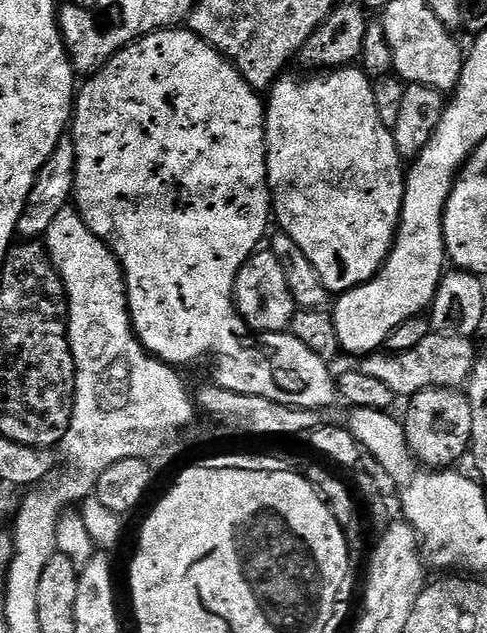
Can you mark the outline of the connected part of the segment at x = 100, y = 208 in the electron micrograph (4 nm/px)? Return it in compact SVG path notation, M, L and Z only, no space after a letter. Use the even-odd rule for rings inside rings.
M174 26L164 30L151 32L147 36L140 37L133 41L121 51L110 56L96 72L88 77L89 80L85 85L80 85L79 91L75 96L75 107L71 117L71 139L75 146L75 154L77 155L77 177L75 178L75 186L73 187L73 200L78 212L81 213L83 222L92 232L98 236L100 240L105 241L110 248L113 249L113 255L116 256L119 263L121 263L121 271L125 274L125 296L129 299L129 317L133 319L133 330L137 333L137 339L140 340L141 345L145 347L145 351L151 356L157 357L162 360L164 364L170 366L182 366L181 364L193 364L196 360L201 360L204 356L210 356L213 359L213 376L212 379L221 388L226 388L232 392L239 394L247 394L248 396L258 396L259 398L271 398L280 404L286 404L292 408L311 408L314 410L322 410L328 404L333 404L339 400L339 389L335 383L334 373L329 373L330 365L323 358L319 358L319 354L311 354L311 350L307 350L307 346L303 346L303 342L299 342L299 338L289 335L288 331L271 332L268 333L267 340L269 344L264 344L262 337L253 329L248 328L245 320L237 313L237 306L233 302L233 283L237 280L239 270L243 267L246 260L258 251L261 239L265 236L265 231L268 230L269 224L271 228L271 197L269 195L269 171L265 165L265 104L262 97L253 91L250 84L244 80L240 74L237 73L236 68L210 46L206 40L200 40L194 32L186 30L181 26Z

